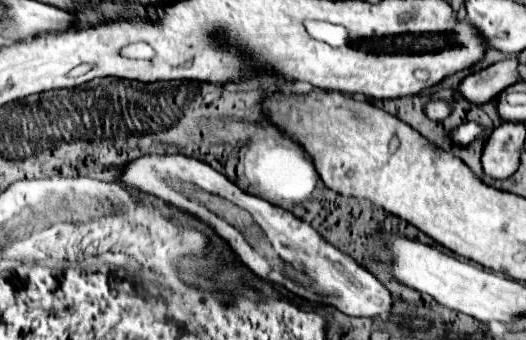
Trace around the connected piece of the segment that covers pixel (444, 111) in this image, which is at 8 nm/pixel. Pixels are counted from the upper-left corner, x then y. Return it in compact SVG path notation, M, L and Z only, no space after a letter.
M431 100L427 104L427 116L431 120L443 120L447 118L451 112L451 104L449 102L443 102L443 100Z

